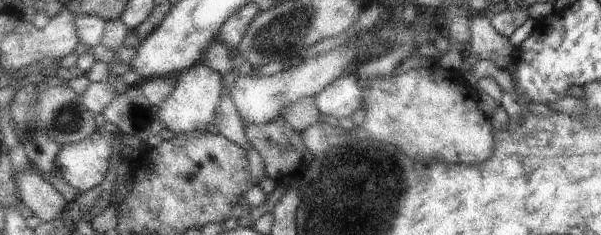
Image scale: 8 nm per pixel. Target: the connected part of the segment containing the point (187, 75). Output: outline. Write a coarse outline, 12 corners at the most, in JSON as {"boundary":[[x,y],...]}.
{"boundary":[[204,63],[180,72],[158,107],[176,135],[206,131],[224,82]]}

